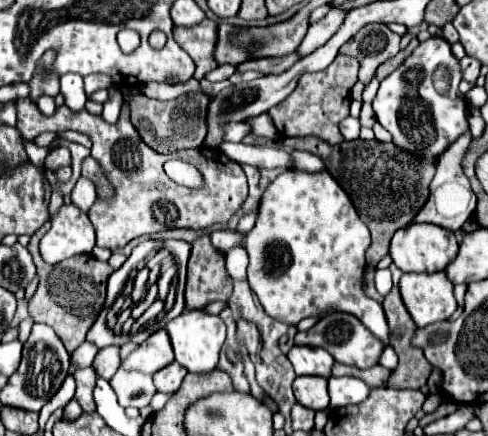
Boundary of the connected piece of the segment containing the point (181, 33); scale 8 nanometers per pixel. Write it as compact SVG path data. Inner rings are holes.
M206 19L198 27L174 27L174 39L196 63L194 79L200 81L208 71L218 67L214 59L214 49L218 41L218 25L214 21Z

